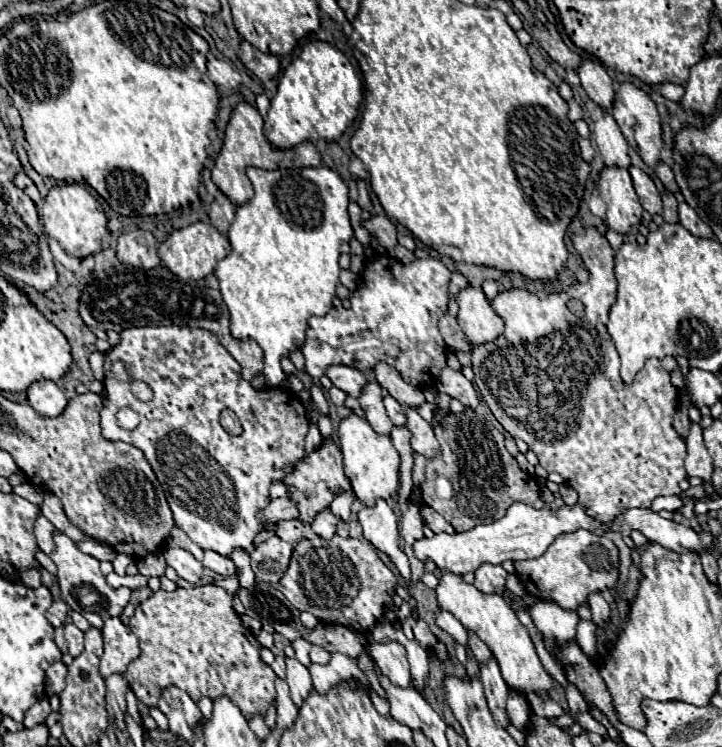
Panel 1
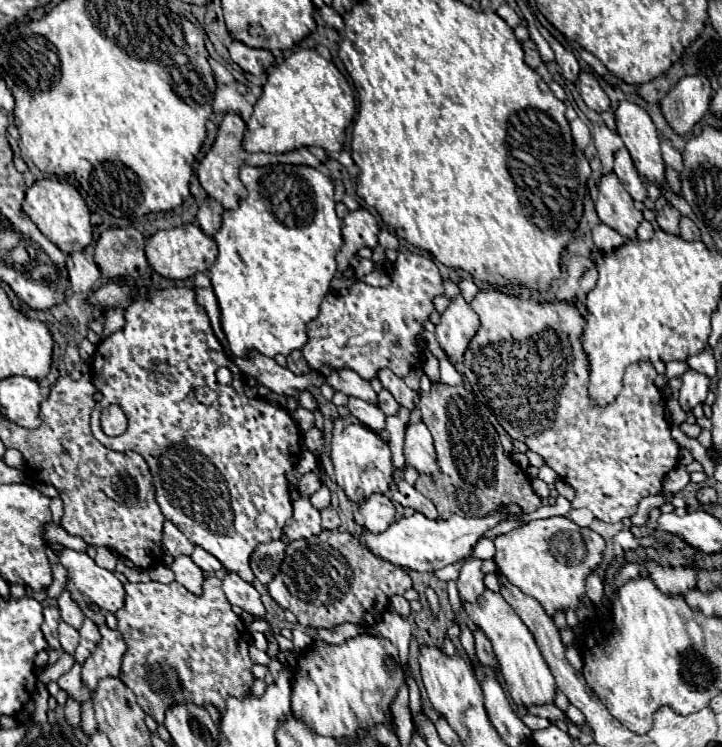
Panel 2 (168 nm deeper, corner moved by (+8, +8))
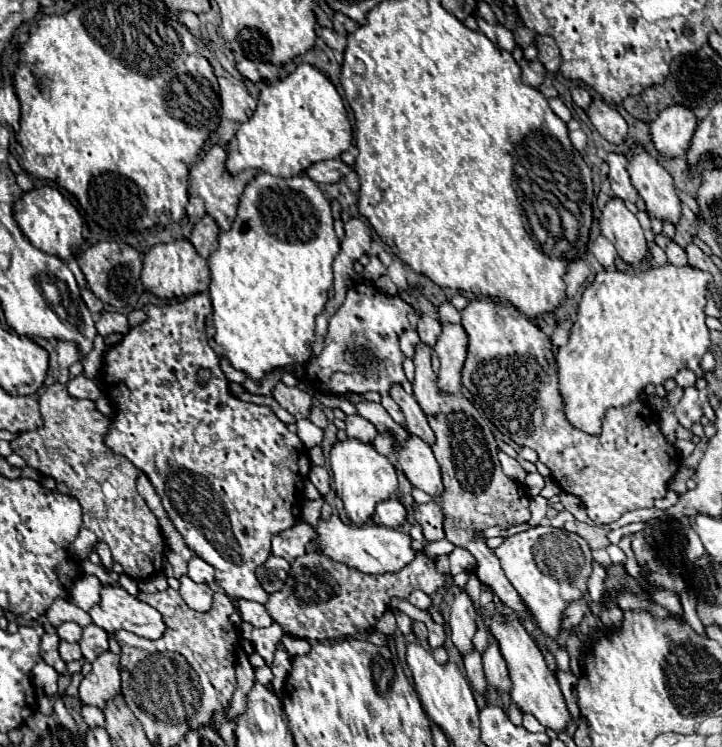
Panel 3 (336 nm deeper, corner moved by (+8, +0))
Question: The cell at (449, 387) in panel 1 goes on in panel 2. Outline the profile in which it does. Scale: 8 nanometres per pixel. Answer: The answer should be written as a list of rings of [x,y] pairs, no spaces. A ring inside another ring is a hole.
[[[439,361],[439,371],[441,371],[441,381],[447,383],[447,385],[463,385],[463,379],[461,375],[457,373],[457,369],[447,361]]]

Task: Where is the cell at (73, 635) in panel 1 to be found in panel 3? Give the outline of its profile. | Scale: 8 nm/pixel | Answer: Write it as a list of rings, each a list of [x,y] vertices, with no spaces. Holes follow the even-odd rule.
[[[61,641],[59,653],[61,653],[61,659],[63,659],[65,663],[69,663],[69,661],[79,661],[79,659],[81,659],[81,649],[79,649],[77,643]]]

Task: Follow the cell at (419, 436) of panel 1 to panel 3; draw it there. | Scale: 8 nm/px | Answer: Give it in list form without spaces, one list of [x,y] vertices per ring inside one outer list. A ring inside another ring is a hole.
[[[411,435],[407,443],[399,449],[397,463],[413,487],[425,491],[427,495],[443,493],[441,471],[435,461],[435,455],[429,443],[425,443],[417,435]]]

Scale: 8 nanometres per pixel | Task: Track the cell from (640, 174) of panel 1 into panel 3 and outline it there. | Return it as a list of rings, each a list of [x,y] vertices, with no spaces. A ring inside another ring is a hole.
[[[609,153],[607,165],[609,165],[609,183],[611,183],[613,193],[619,199],[623,199],[623,201],[633,201],[635,203],[639,199],[639,193],[631,185],[631,179],[629,179],[629,173],[627,173],[627,159],[625,159],[625,155]]]

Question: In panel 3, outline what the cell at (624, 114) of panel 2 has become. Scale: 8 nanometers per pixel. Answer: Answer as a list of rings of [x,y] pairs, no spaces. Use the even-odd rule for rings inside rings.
[[[635,145],[629,149],[627,171],[631,175],[633,187],[647,205],[649,217],[677,223],[681,217],[679,197],[675,193],[671,175],[661,167],[661,163],[645,147]]]

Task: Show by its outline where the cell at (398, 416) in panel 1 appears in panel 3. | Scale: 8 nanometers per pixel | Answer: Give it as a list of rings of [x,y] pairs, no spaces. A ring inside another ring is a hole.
[[[383,395],[383,399],[381,399],[381,405],[385,407],[385,411],[393,417],[393,421],[397,421],[399,425],[403,425],[405,423],[405,417],[403,417],[403,413],[401,413],[401,409],[399,409],[399,405],[389,397],[389,395]]]

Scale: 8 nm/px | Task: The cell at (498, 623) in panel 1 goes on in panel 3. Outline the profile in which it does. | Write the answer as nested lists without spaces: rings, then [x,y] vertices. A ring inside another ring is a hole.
[[[509,613],[507,617],[495,615],[491,619],[489,629],[491,629],[491,635],[497,639],[501,655],[503,655],[503,659],[507,663],[509,677],[511,677],[511,683],[513,683],[511,699],[515,701],[515,705],[523,713],[535,715],[539,719],[539,723],[543,727],[547,727],[547,729],[553,729],[553,731],[565,729],[567,723],[569,723],[569,719],[571,719],[571,715],[567,711],[567,705],[565,705],[565,699],[561,695],[557,679],[549,671],[549,667],[545,665],[545,659],[543,659],[537,643],[527,633],[527,629],[523,627],[523,623],[513,613]]]

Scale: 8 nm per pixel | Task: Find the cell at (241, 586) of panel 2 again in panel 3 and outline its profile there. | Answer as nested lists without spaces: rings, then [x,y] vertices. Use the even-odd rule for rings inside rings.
[[[237,599],[237,609],[243,617],[245,623],[261,629],[261,627],[269,627],[273,623],[271,615],[267,613],[267,609],[261,603],[255,601],[245,601],[245,599]]]

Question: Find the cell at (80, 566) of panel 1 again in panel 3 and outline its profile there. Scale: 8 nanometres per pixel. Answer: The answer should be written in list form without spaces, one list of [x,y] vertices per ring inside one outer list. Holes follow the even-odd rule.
[[[101,585],[101,601],[91,607],[89,615],[107,633],[125,629],[147,639],[159,639],[165,631],[161,613],[131,597],[123,587]]]

